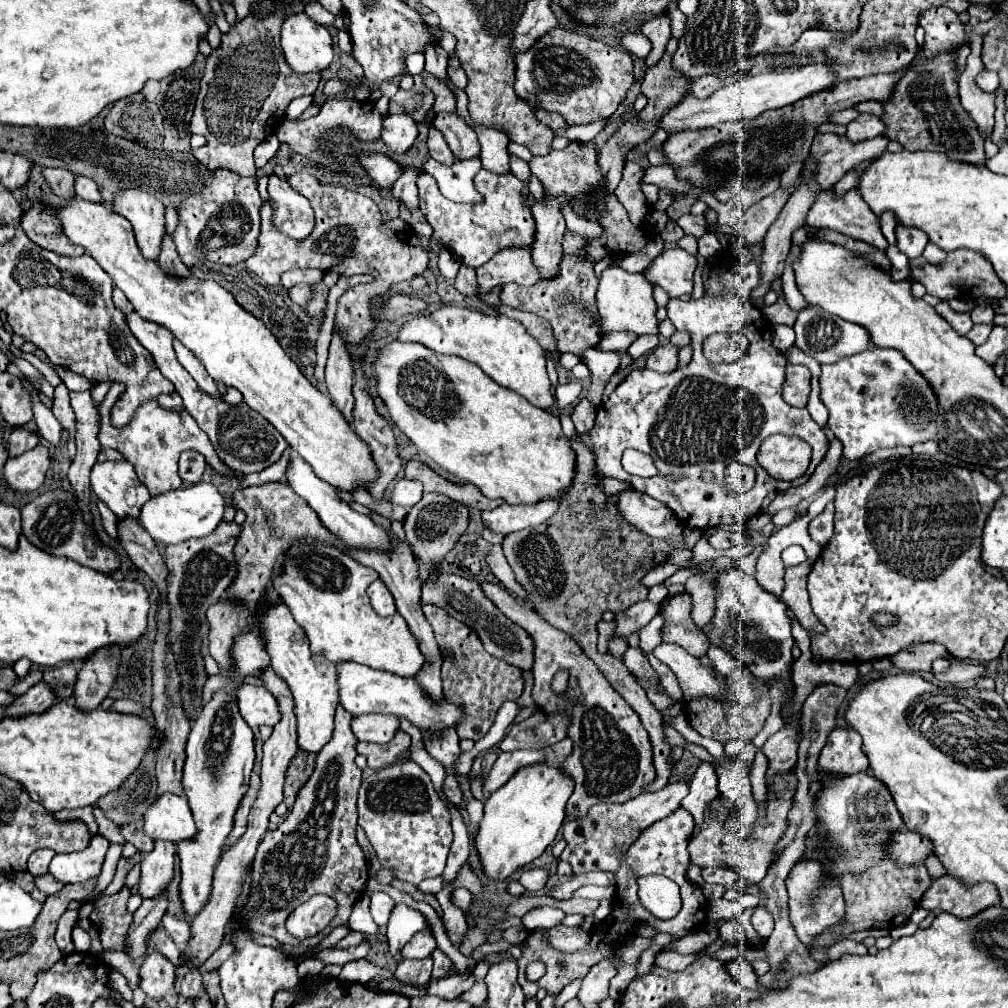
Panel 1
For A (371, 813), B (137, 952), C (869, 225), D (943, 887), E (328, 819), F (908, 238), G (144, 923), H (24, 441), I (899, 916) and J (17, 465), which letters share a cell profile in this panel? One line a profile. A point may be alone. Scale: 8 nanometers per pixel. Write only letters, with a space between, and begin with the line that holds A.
A
B G
C
D
E
F
H
I
J

